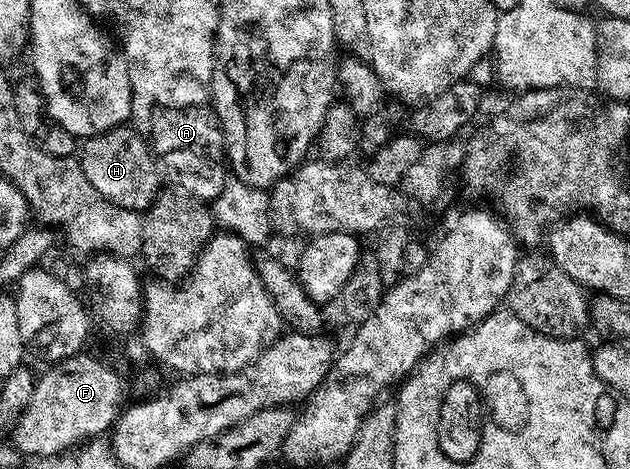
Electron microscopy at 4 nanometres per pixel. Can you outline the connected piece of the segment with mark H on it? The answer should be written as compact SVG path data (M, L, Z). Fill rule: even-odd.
M124 125L86 136L77 151L81 169L85 169L85 178L93 184L93 189L101 193L117 209L146 212L147 206L159 195L161 168L146 138L139 135L134 126Z

